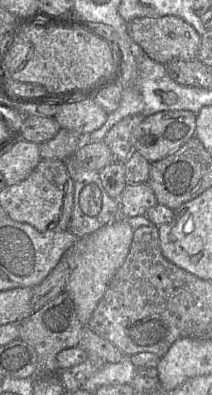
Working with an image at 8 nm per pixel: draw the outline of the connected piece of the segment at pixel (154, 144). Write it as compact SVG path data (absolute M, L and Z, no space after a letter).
M188 110L161 111L146 117L132 132L133 150L150 163L175 153L195 136L196 117Z

